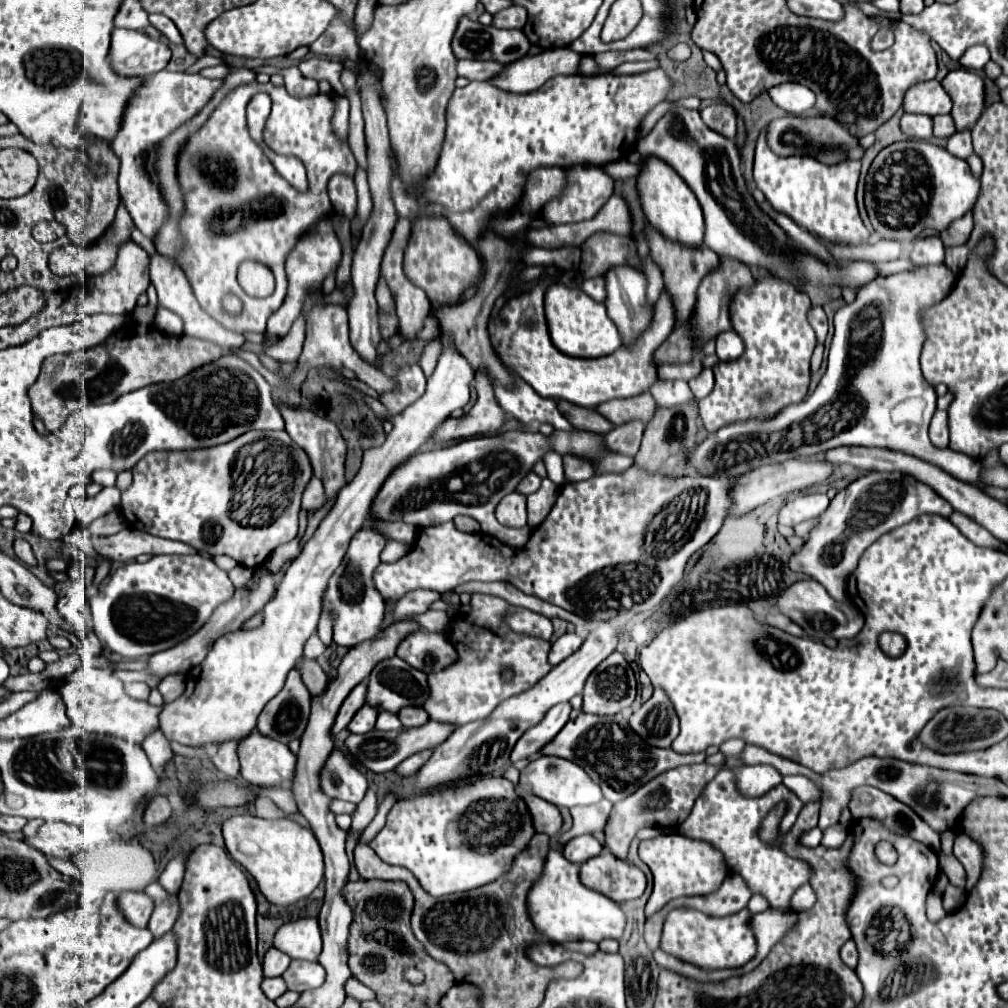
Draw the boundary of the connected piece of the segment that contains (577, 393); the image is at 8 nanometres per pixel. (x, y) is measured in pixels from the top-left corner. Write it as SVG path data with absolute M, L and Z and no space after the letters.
M545 265L537 285L523 295L517 295L503 305L497 315L497 321L489 323L491 343L497 349L497 355L505 365L509 365L523 381L527 381L535 393L541 397L555 397L565 399L569 403L581 407L597 407L611 399L627 399L649 391L653 381L657 381L657 365L655 365L655 351L657 347L669 337L673 331L673 305L667 293L663 291L659 303L655 305L653 321L645 333L641 333L635 343L621 345L615 353L599 357L599 359L577 359L561 353L549 339L545 313L543 313L543 297L545 291L559 279L563 269L555 265Z

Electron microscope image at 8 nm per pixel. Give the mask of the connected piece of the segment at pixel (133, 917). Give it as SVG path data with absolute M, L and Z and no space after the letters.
M121 893L117 895L117 905L131 925L147 927L153 913L153 901L145 893Z

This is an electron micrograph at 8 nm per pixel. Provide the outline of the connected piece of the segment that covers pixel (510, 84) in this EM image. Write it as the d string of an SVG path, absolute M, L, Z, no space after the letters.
M547 49L539 55L523 57L489 79L495 87L509 93L531 93L539 89L549 77L555 75L577 75L579 73L579 55L571 49Z

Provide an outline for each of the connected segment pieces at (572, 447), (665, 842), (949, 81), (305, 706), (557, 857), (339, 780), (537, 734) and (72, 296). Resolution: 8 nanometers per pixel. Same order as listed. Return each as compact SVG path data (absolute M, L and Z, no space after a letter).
M507 431L491 437L475 437L445 449L417 453L415 457L399 465L399 469L395 469L383 483L379 497L375 497L371 517L383 521L407 521L415 527L429 527L451 521L455 515L469 515L479 521L483 533L497 537L505 545L523 547L531 537L531 527L503 527L495 519L495 507L501 497L515 491L519 481L531 471L535 461L543 459L549 447L553 447L559 455L571 453L589 457L591 461L595 461L599 473L623 473L633 465L631 457L609 453L603 447L603 435L585 431L555 431L551 437L545 437L541 433Z
M679 833L673 835L659 835L655 839L641 841L639 857L653 873L653 893L647 901L645 913L647 917L659 911L667 901L681 897L681 895L709 895L717 891L727 875L723 855L705 841L687 839Z
M969 69L949 71L941 81L953 99L953 121L957 131L971 129L985 111L985 83L983 77Z
M291 669L289 677L285 681L285 687L265 705L263 713L259 715L257 721L257 731L265 737L271 737L275 741L281 741L285 745L289 745L293 739L301 739L305 727L307 727L307 719L309 719L309 709L311 709L311 693L309 689L303 685L301 679L301 671L299 669Z
M555 849L549 851L543 877L539 877L539 881L531 887L531 893L527 895L527 905L533 925L543 931L543 935L553 943L579 939L599 943L603 939L617 939L623 937L627 921L621 907L615 901L607 899L603 893L585 887L579 879L579 865L567 861Z
M335 749L321 771L321 787L329 797L359 803L367 791L367 779L349 763L343 751Z
M559 703L559 705L551 707L549 713L537 725L527 729L523 733L523 737L517 741L517 745L511 753L511 763L537 755L565 727L565 723L569 721L569 713L571 713L569 703Z
M125 241L119 245L119 253L115 259L115 265L105 275L93 275L89 277L89 283L85 283L85 293L75 293L75 287L63 289L63 325L71 325L79 321L81 317L77 313L117 313L117 315L129 315L135 309L137 297L147 291L149 287L149 275L147 275L149 255L133 241Z

